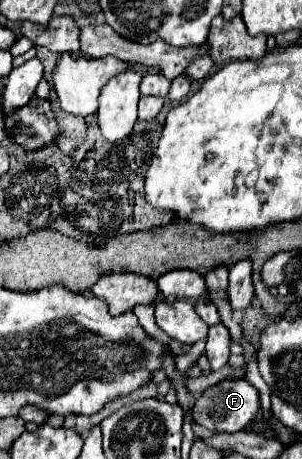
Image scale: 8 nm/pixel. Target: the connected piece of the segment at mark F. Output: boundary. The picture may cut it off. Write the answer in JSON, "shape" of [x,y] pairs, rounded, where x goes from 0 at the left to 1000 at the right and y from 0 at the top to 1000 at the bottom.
{"shape":[[[742,828],[649,867],[642,880],[642,919],[675,928],[695,941],[795,941],[815,924],[828,924],[861,898],[861,854],[815,828]]]}

